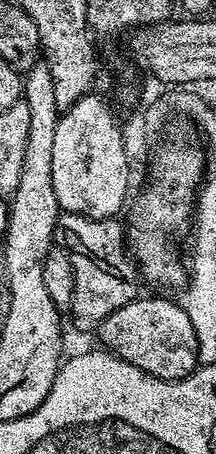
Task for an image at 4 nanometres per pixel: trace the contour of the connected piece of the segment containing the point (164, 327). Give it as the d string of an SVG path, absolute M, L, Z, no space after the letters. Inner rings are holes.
M138 296L131 304L123 304L123 308L111 312L111 316L97 327L95 337L108 353L135 364L135 368L164 382L188 378L199 366L195 328L180 301L174 299L172 302L169 298Z

